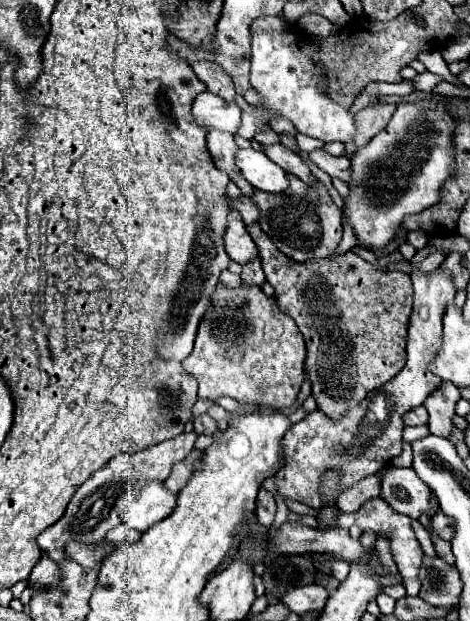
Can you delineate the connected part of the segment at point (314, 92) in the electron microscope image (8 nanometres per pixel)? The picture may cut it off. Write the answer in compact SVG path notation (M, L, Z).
M258 31L252 35L252 53L250 83L262 95L264 107L268 109L268 119L250 117L250 113L242 113L242 125L238 127L238 135L244 139L252 139L258 131L268 127L272 117L286 117L294 123L300 133L316 137L324 143L328 141L350 141L356 133L354 117L348 109L340 107L336 101L328 97L328 93L320 87L320 75L324 75L320 63L320 51L310 41L302 41L298 45L296 31L284 33L268 33Z

